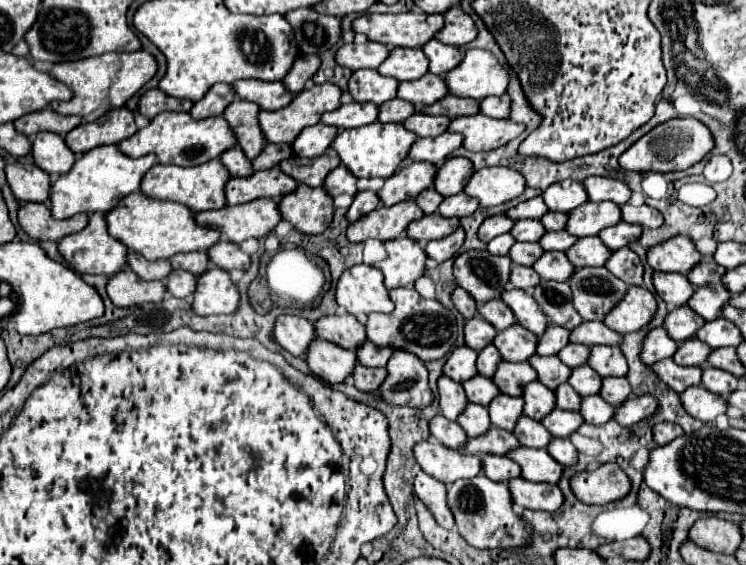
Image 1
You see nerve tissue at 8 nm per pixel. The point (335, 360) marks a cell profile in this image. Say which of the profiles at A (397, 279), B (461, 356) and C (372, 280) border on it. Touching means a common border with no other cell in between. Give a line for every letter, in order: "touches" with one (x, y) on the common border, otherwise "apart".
A: apart
B: apart
C: apart

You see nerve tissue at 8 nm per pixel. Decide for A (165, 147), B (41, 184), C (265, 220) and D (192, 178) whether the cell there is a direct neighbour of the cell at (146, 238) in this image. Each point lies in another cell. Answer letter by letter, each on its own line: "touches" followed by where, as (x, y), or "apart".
A: apart
B: apart
C: touches (208, 226)
D: touches (168, 199)

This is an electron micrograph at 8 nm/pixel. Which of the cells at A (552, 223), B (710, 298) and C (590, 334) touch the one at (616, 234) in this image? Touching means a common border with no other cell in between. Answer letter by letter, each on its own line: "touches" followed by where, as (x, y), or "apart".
A: apart
B: apart
C: apart

